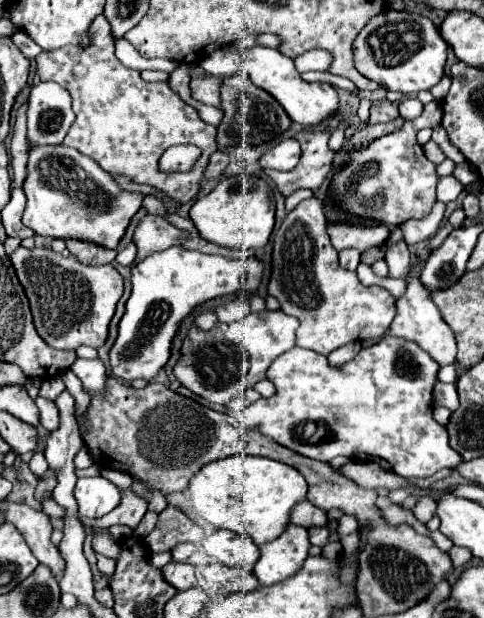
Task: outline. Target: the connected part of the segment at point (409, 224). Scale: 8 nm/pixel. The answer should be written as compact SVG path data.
M436 203L430 217L426 217L426 221L406 221L406 225L400 225L402 237L408 245L420 243L420 241L428 241L430 237L436 235L436 231L440 229L440 221L444 217L444 203Z

